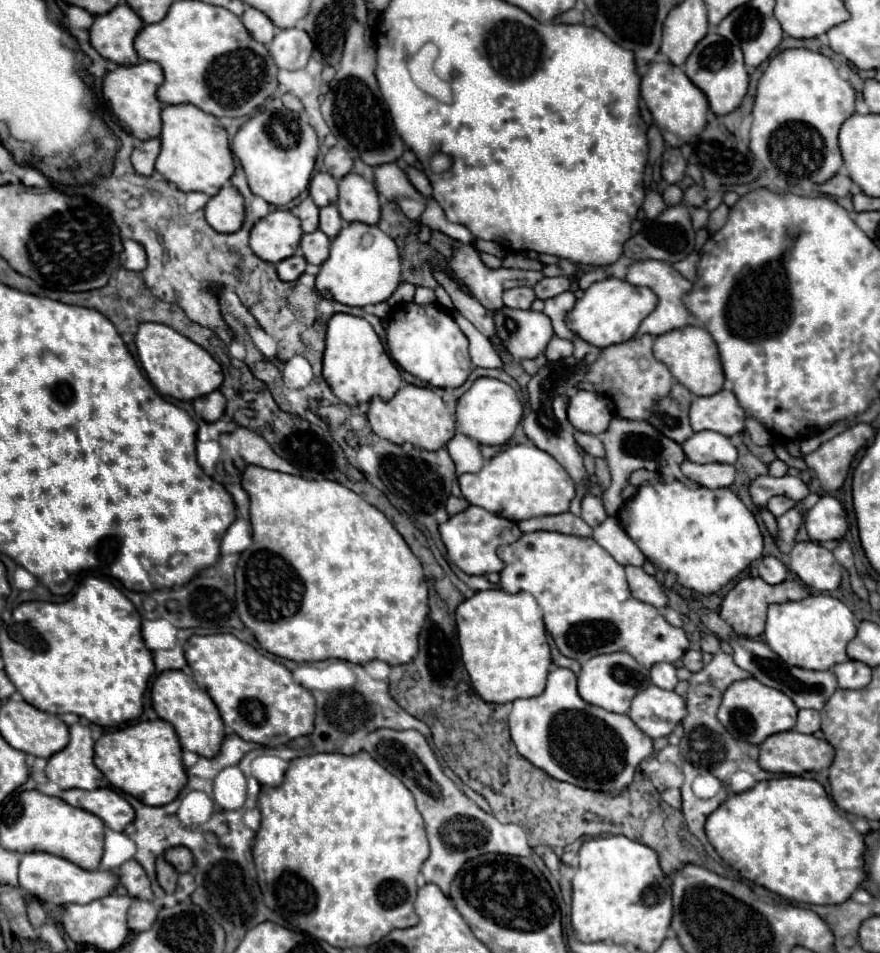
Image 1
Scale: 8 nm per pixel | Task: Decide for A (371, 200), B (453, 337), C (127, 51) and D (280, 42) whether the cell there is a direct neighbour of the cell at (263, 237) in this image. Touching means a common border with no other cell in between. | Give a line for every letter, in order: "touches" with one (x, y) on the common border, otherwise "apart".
A: apart
B: apart
C: apart
D: apart

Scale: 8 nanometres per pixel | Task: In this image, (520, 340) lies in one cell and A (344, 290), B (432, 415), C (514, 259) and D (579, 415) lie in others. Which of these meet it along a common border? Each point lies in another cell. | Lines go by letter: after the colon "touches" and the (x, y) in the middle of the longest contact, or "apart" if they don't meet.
A: apart
B: apart
C: apart
D: apart

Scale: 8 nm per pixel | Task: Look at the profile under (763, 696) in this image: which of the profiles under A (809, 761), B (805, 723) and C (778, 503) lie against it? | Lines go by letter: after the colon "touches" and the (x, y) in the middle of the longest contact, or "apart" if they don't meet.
A: touches (774, 733)
B: touches (796, 719)
C: apart

